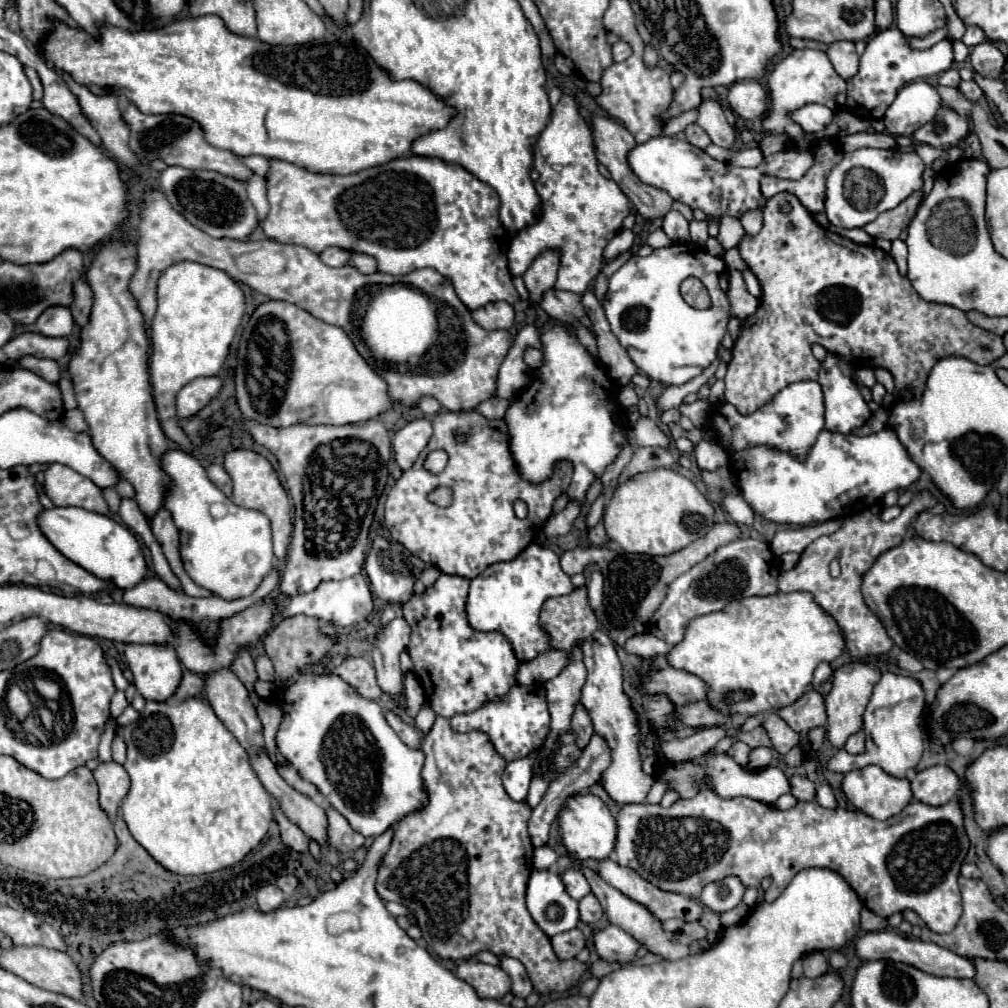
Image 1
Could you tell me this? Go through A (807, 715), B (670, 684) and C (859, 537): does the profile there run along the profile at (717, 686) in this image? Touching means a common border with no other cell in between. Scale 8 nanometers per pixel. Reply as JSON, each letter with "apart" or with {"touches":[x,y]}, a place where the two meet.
{"A":{"touches":[795,701]},"B":{"touches":[693,674]},"C":{"touches":[823,610]}}

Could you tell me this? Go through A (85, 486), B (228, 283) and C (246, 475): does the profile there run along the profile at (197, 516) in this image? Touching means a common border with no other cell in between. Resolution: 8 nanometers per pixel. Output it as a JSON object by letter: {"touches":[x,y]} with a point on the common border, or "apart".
{"A":"apart","B":{"touches":[185,451]},"C":{"touches":[265,516]}}

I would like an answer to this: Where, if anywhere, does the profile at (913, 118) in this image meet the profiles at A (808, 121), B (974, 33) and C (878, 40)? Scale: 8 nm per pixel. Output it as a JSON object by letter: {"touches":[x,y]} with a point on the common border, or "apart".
{"A":"apart","B":"apart","C":{"touches":[899,89]}}

